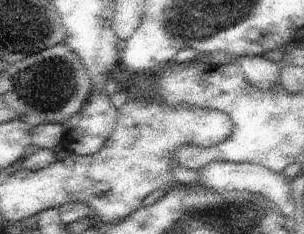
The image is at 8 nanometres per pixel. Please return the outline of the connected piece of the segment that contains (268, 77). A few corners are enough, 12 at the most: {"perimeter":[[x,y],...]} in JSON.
{"perimeter":[[262,55],[236,59],[246,79],[264,91],[280,83],[280,69]]}

